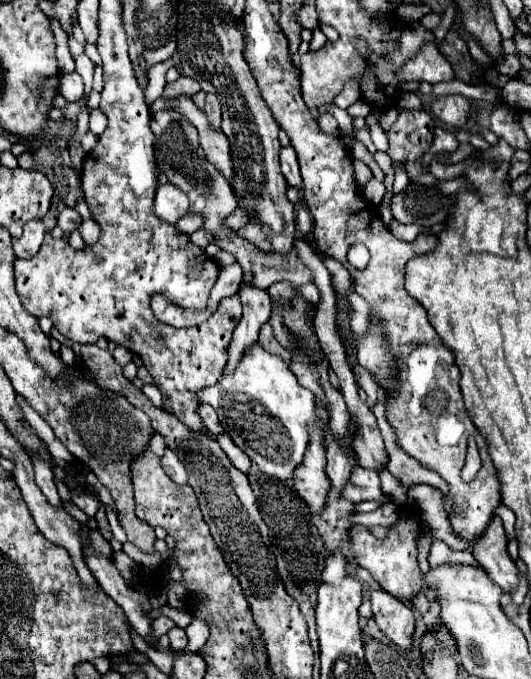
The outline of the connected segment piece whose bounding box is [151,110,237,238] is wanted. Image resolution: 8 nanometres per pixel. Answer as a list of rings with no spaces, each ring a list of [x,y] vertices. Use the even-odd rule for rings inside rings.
[[[151,112],[151,130],[155,134],[155,158],[159,170],[165,172],[171,184],[179,186],[191,200],[189,214],[205,216],[205,230],[217,234],[219,238],[229,238],[229,228],[223,224],[223,218],[237,208],[237,198],[225,180],[225,176],[205,158],[199,146],[197,130],[177,112]]]

